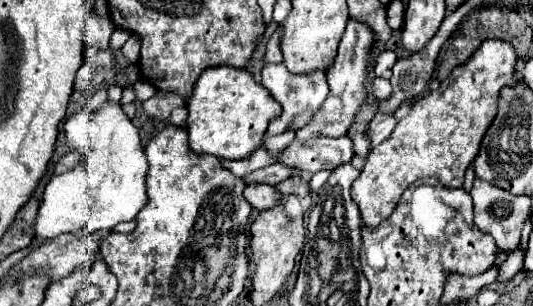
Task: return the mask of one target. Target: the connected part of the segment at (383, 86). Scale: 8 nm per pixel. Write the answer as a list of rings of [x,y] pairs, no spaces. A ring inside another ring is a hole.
[[[375,78],[375,80],[373,80],[373,96],[375,96],[377,100],[389,98],[391,92],[393,92],[393,88],[391,88],[391,82],[389,82],[389,80],[385,80],[385,78]]]

